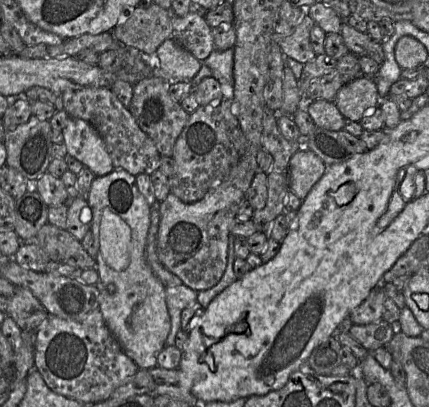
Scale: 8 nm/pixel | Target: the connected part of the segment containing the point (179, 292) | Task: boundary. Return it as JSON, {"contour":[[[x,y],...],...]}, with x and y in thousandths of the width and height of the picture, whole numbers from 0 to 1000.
{"contour":[[[431,700],[385,708],[387,749],[399,784],[399,811],[387,835],[387,848],[406,850],[413,818],[422,808],[422,769],[459,735],[459,715]]]}

